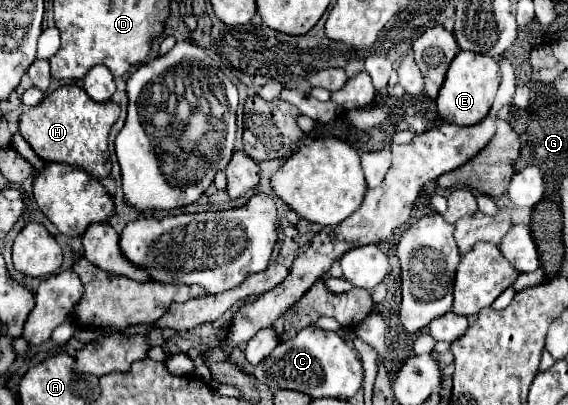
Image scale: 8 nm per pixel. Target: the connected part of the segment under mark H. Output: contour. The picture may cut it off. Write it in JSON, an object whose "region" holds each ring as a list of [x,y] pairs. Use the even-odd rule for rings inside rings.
{"region":[[[69,84],[47,94],[41,104],[25,110],[19,116],[19,132],[31,144],[35,154],[45,162],[61,162],[83,168],[97,180],[103,180],[111,172],[109,160],[109,130],[119,118],[119,104],[93,102],[83,88]]]}

